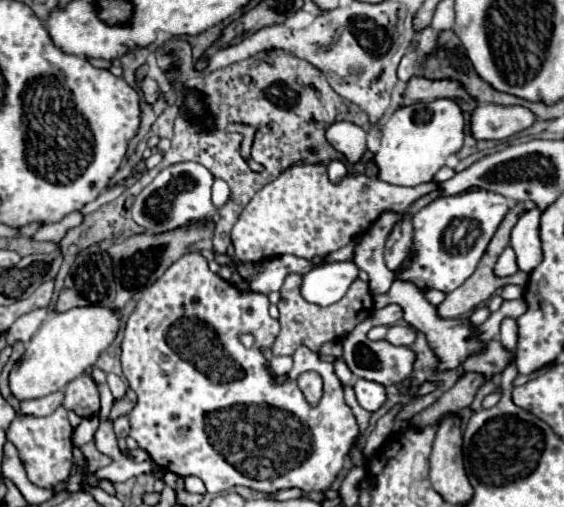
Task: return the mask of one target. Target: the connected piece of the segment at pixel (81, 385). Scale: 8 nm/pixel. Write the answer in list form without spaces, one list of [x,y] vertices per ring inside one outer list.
[[[82,374],[80,378],[72,380],[68,386],[64,386],[64,408],[74,410],[82,418],[90,418],[98,412],[100,408],[100,398],[98,398],[98,388],[92,382],[90,374]]]

